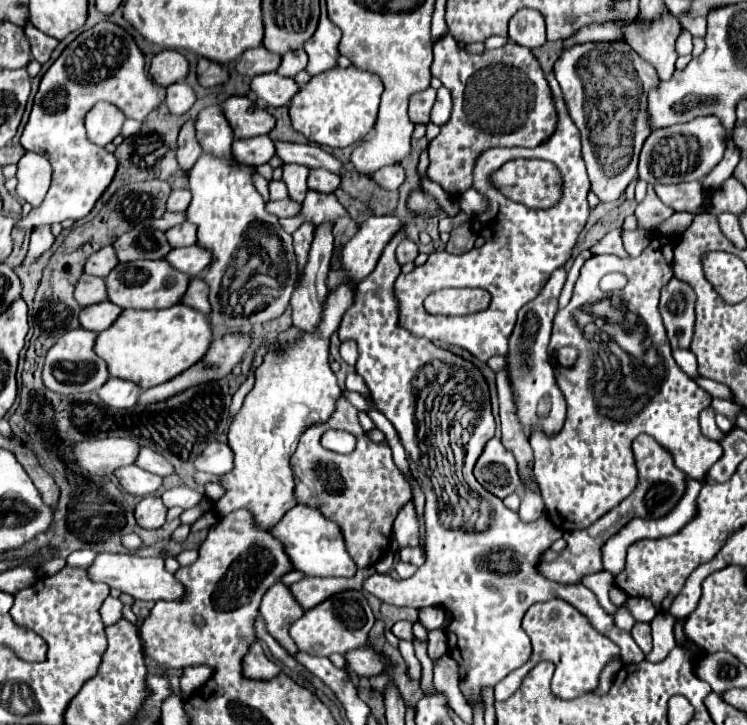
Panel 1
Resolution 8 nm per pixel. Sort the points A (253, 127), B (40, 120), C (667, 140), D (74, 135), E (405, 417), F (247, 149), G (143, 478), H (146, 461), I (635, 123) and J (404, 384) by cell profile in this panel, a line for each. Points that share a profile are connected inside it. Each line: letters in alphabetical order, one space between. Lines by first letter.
A
B D
C
E J
F
G
H
I

